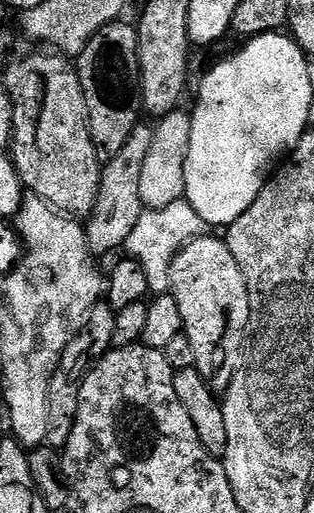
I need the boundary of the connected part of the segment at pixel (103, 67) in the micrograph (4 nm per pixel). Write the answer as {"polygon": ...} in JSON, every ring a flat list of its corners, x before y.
{"polygon":[[126,19,106,25,84,47,76,59,80,87,84,91,86,110,90,120,92,143,99,158,109,159,122,150,128,135,140,123,143,116,142,88,138,74,138,31]]}

